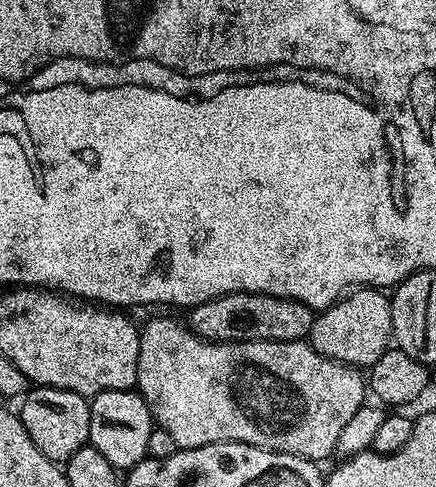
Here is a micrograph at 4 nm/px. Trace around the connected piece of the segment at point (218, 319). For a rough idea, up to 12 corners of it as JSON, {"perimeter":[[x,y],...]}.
{"perimeter":[[270,294],[192,307],[208,342],[300,342],[315,312]]}

